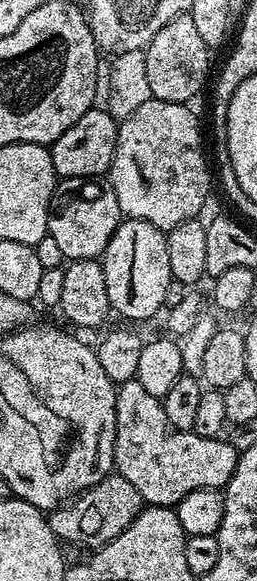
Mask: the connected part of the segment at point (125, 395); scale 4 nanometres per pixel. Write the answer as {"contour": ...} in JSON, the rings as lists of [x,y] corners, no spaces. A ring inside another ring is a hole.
{"contour":[[[137,378],[118,384],[115,392],[115,465],[114,470],[125,481],[133,484],[133,489],[141,493],[144,504],[152,507],[175,507],[189,493],[197,489],[213,489],[214,491],[226,488],[237,469],[240,452],[230,440],[220,437],[206,439],[196,431],[182,431],[177,429],[165,417],[162,402],[153,393],[148,393]]]}

